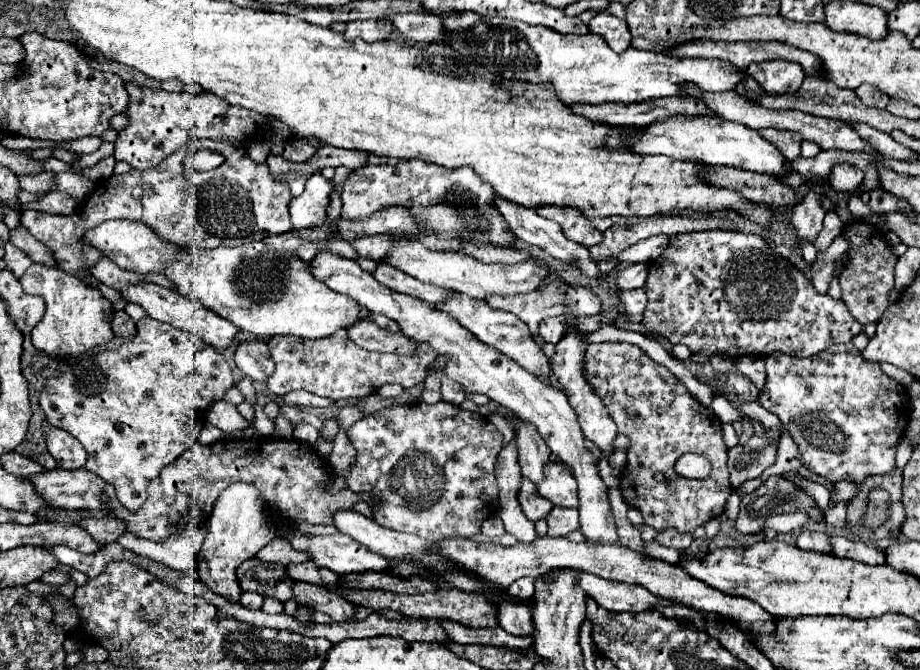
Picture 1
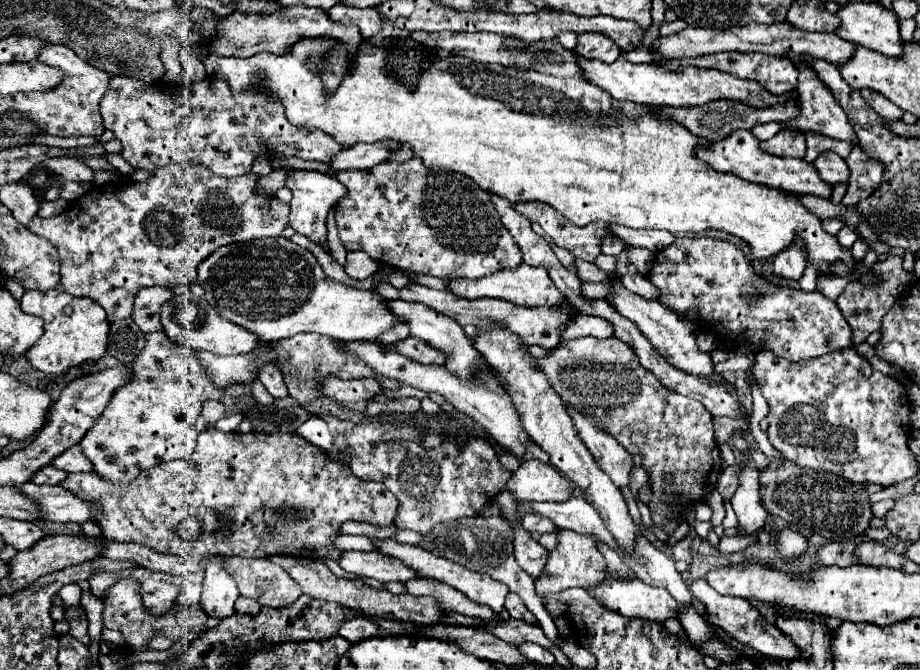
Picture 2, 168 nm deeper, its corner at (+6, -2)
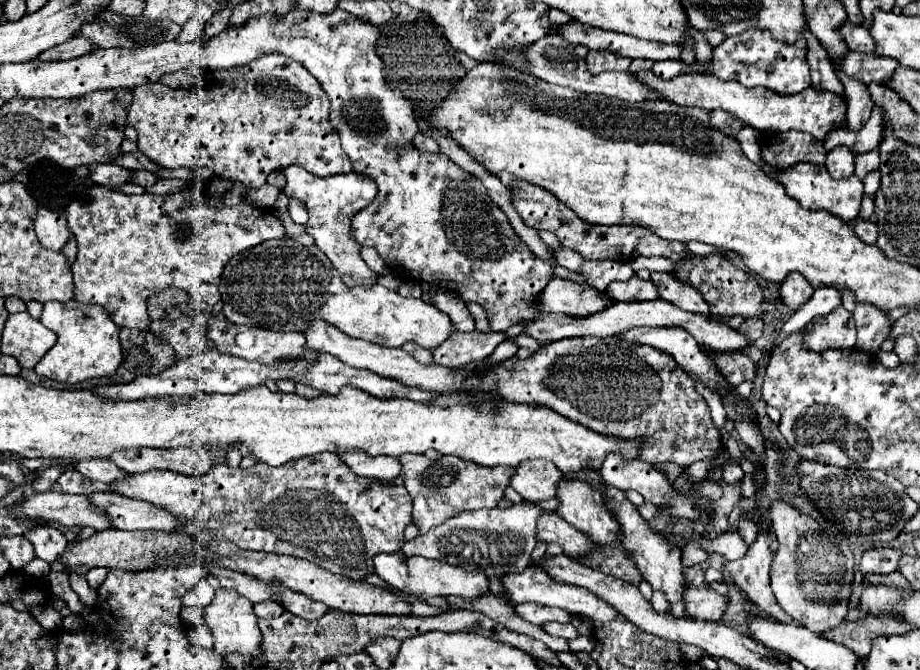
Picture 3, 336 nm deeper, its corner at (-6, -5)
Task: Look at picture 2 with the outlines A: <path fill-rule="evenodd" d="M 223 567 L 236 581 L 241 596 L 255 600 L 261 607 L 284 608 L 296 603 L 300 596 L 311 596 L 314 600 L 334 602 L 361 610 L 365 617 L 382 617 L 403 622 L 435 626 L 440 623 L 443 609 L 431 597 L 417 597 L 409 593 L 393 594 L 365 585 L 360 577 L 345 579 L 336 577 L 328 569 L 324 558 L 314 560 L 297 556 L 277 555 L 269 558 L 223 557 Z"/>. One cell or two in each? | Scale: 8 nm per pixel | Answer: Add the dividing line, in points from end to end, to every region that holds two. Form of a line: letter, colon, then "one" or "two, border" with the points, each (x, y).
A: two, border (268, 559), (278, 564), (296, 582), (303, 594)

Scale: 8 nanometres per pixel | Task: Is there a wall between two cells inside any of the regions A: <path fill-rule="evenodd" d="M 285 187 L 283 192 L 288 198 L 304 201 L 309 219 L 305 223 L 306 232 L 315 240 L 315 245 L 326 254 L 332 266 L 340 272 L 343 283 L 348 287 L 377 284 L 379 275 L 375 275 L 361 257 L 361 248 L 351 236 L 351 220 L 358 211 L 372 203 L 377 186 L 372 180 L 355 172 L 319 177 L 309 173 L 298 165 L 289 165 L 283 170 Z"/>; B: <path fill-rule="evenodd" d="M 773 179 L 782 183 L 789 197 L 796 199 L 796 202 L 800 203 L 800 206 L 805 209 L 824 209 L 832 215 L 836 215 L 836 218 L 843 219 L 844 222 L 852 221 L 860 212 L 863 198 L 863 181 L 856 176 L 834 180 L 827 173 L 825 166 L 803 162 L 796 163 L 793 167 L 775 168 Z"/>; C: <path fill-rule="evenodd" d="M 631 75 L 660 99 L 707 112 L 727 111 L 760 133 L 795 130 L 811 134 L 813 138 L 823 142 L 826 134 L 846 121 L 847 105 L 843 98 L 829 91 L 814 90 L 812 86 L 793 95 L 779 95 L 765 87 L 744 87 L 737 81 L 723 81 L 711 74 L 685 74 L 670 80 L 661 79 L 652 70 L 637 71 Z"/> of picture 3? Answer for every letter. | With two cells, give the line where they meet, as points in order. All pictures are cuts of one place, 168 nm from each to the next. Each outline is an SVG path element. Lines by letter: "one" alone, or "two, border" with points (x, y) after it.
A: one
B: one
C: one

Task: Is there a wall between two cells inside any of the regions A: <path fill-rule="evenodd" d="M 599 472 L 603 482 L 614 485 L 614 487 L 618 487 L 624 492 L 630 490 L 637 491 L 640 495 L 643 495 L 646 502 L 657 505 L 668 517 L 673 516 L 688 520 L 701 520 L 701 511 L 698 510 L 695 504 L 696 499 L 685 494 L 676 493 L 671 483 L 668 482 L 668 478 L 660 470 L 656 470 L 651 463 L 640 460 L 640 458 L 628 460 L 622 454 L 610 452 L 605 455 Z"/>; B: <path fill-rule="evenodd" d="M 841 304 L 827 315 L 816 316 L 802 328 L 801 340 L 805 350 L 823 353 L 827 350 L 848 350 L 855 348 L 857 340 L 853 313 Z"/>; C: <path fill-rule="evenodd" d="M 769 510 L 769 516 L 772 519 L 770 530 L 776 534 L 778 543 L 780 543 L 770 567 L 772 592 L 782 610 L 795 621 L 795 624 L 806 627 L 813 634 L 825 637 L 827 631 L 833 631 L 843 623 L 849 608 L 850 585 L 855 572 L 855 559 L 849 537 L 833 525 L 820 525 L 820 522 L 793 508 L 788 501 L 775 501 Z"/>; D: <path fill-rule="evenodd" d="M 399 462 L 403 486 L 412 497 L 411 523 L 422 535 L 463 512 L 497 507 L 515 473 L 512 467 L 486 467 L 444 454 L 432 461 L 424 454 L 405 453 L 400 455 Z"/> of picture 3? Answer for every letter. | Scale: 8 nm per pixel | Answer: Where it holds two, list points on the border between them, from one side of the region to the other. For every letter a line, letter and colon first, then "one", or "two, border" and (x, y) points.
A: one
B: one
C: one
D: one

